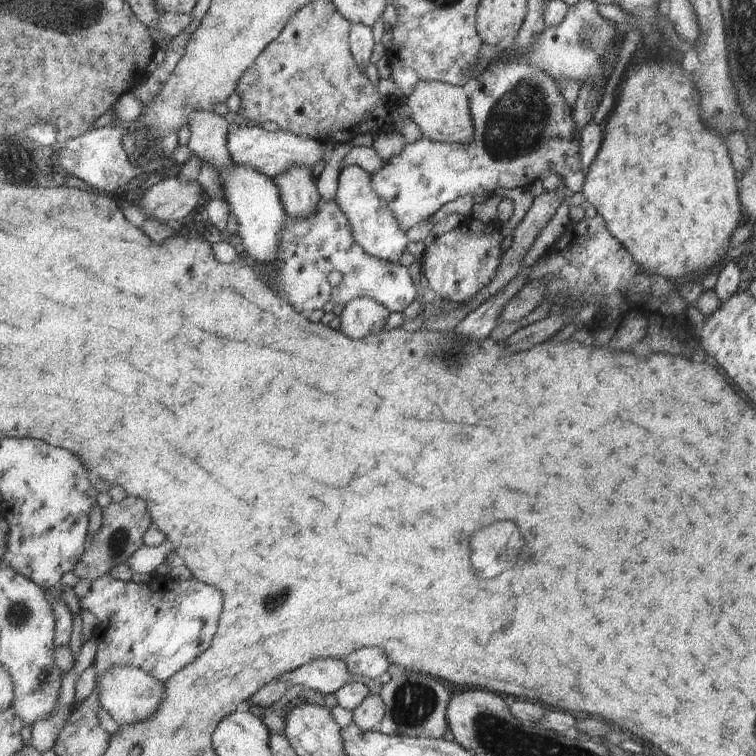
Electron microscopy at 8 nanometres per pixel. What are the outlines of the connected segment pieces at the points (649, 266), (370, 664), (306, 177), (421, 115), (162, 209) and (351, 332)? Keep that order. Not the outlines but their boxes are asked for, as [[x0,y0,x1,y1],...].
[[582,60,742,278],[344,648,389,680],[274,166,321,217],[404,81,474,144],[129,174,203,224],[339,297,391,339]]

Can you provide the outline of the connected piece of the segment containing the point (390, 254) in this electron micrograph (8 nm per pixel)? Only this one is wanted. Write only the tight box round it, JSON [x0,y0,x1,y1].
[335,165,409,263]

